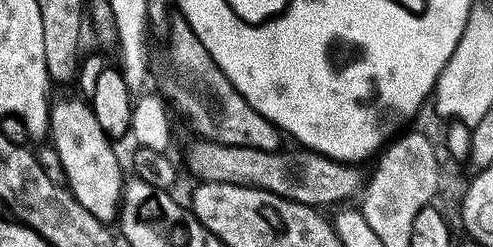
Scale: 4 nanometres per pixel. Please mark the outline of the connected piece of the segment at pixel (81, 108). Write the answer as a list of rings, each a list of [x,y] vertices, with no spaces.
[[[74,97],[58,98],[50,107],[50,134],[58,161],[66,177],[65,184],[80,205],[97,220],[111,224],[121,206],[124,174],[111,138],[100,127],[96,115],[85,100]]]

